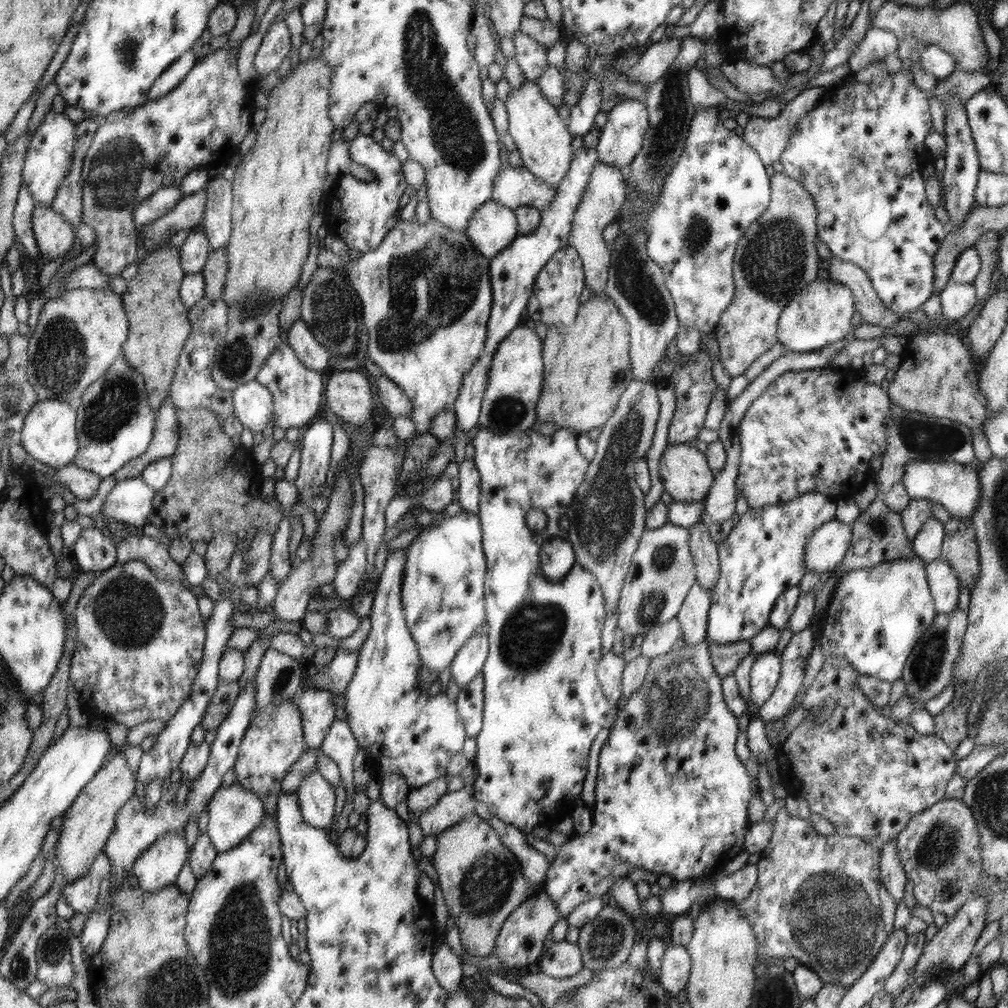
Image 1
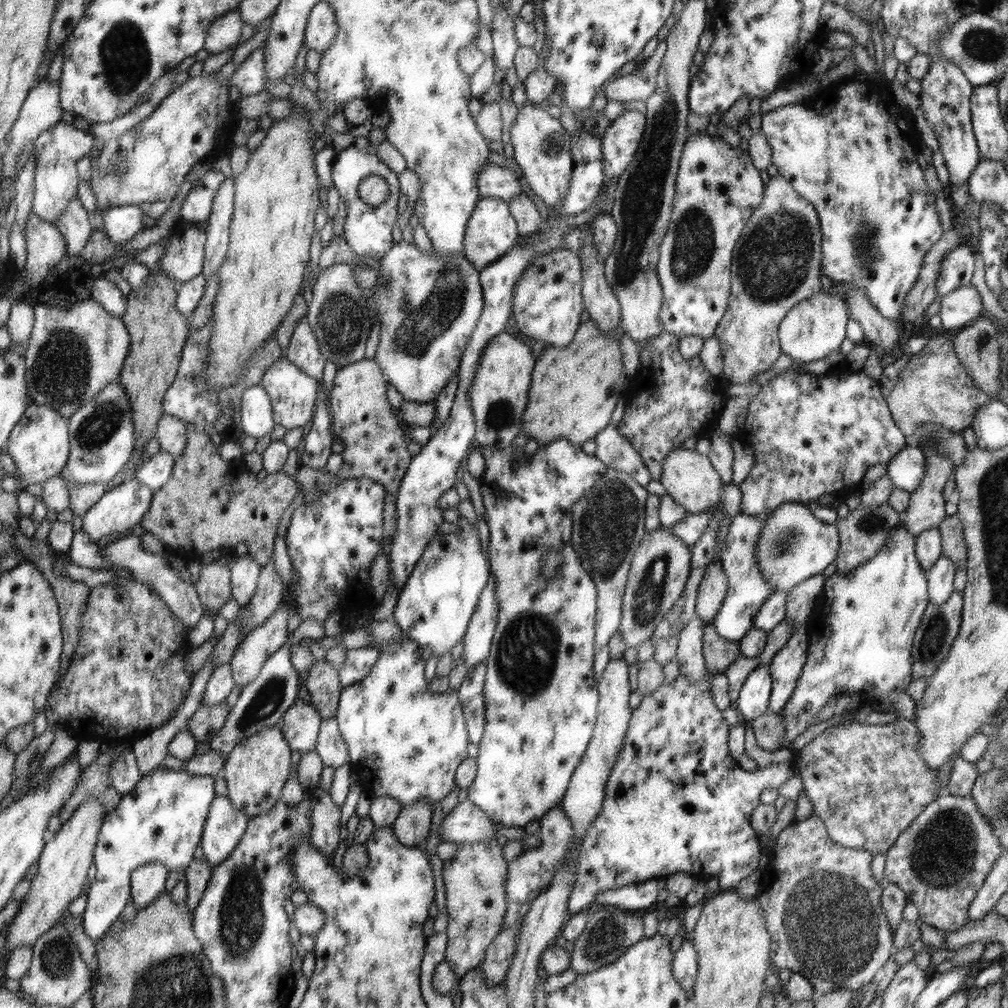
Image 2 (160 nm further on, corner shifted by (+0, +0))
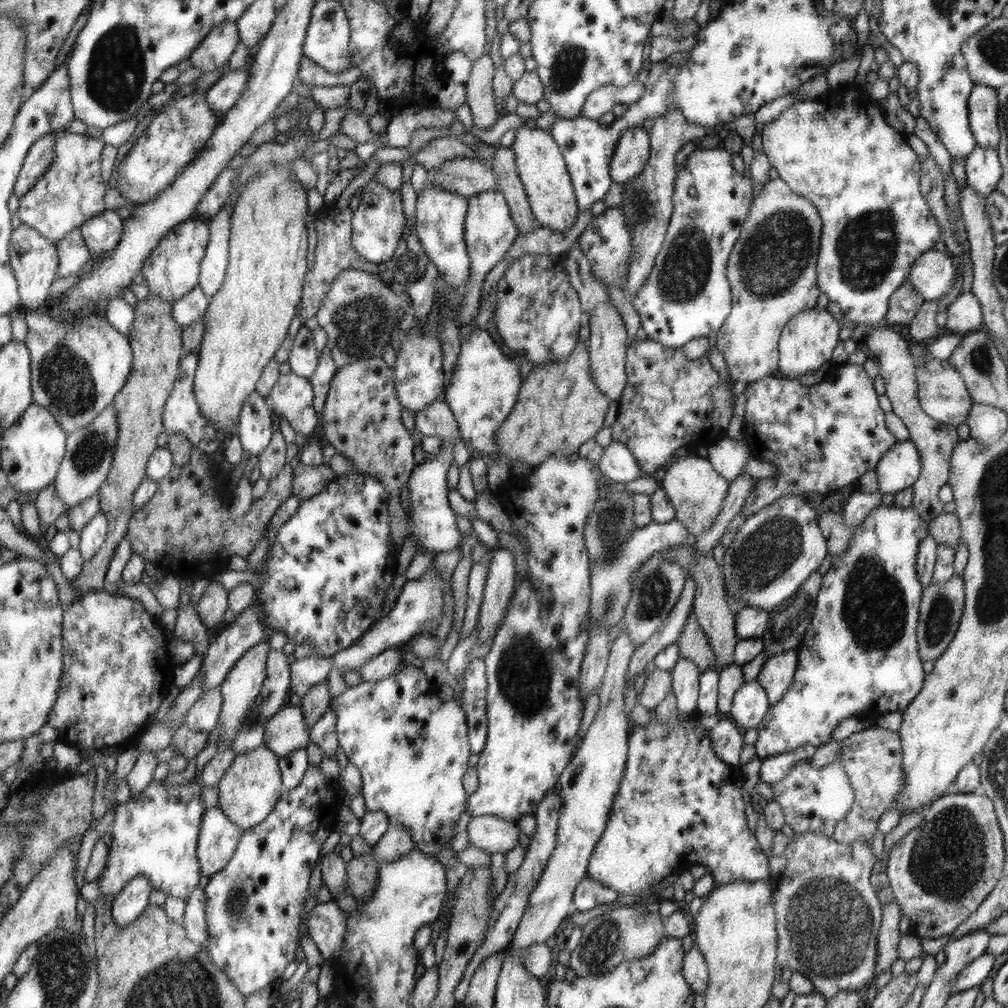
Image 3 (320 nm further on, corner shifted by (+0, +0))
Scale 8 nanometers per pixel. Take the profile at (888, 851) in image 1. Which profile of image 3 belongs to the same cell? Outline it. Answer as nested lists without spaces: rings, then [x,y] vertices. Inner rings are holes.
[[[893,898],[888,905],[882,906],[882,910],[881,925],[877,934],[875,975],[889,970],[894,961],[899,959],[897,950],[901,933],[898,924],[902,918],[900,907]]]

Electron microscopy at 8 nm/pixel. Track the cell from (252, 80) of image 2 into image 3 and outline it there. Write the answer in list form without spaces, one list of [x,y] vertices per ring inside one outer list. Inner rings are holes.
[[[248,64],[239,70],[230,70],[206,92],[206,101],[209,102],[210,109],[214,109],[214,114],[222,113],[224,116],[237,105],[248,87],[251,74]]]

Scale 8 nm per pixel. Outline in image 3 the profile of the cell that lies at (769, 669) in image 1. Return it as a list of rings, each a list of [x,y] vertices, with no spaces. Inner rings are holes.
[[[752,680],[745,682],[737,692],[728,717],[741,729],[747,731],[750,728],[757,728],[764,722],[771,706],[765,686],[762,686],[758,680]]]

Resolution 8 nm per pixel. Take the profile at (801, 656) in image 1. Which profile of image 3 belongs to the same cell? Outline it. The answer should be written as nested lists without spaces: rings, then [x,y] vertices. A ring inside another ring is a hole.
[[[796,649],[776,654],[763,662],[758,682],[765,686],[771,704],[785,697],[793,685],[793,679],[799,666]]]

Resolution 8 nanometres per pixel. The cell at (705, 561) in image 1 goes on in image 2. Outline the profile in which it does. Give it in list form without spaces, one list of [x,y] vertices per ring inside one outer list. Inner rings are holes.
[[[712,562],[706,567],[704,577],[698,585],[695,612],[704,624],[711,625],[714,618],[721,611],[725,597],[728,595],[728,574],[720,562]]]

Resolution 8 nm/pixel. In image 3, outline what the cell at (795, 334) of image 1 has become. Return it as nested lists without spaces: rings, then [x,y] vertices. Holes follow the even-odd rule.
[[[818,307],[808,308],[789,320],[788,326],[781,331],[779,359],[777,370],[779,376],[790,380],[797,380],[800,374],[812,373],[818,370],[826,360],[832,358],[832,350],[838,346],[840,326],[834,316],[827,309]]]

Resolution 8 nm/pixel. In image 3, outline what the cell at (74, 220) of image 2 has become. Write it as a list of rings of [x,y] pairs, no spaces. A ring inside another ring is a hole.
[[[74,230],[56,244],[59,255],[58,276],[66,277],[82,270],[82,266],[92,260],[91,251],[84,244],[80,230]]]

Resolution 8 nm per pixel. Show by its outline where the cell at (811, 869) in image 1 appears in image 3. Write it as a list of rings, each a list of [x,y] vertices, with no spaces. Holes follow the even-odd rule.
[[[804,833],[795,834],[795,838],[790,838],[783,857],[787,863],[780,876],[780,883],[775,887],[773,894],[774,908],[777,911],[777,929],[780,933],[780,963],[782,968],[790,968],[791,971],[806,975],[813,984],[813,988],[821,992],[827,999],[837,995],[840,991],[859,991],[866,986],[866,982],[873,980],[875,976],[875,964],[877,959],[877,934],[881,925],[883,915],[880,899],[876,897],[876,892],[870,883],[870,874],[873,872],[874,864],[879,863],[872,853],[871,845],[863,840],[855,840],[851,843],[835,841],[833,837],[825,836],[824,833]]]

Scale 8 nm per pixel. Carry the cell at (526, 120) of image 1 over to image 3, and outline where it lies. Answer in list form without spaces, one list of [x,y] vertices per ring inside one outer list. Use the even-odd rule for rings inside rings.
[[[537,127],[520,128],[515,136],[516,140],[511,148],[517,157],[517,171],[539,226],[546,226],[556,232],[566,232],[574,226],[580,206],[577,205],[576,190],[573,188],[561,146],[558,146],[550,131]]]

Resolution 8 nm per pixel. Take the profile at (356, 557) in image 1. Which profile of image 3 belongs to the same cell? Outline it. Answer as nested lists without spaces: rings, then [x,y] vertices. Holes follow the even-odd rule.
[[[270,650],[267,660],[266,681],[261,689],[261,695],[257,697],[256,702],[253,703],[252,708],[243,718],[242,724],[233,734],[233,738],[229,742],[225,742],[224,748],[233,750],[236,754],[242,754],[263,744],[267,722],[282,707],[291,702],[290,688],[292,688],[292,682],[290,681],[290,671],[290,665],[286,661],[286,654],[280,650]]]

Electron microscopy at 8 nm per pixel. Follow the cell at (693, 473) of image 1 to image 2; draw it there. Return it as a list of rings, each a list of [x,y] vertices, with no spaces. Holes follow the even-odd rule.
[[[682,446],[672,451],[665,458],[664,470],[659,481],[665,486],[666,494],[682,505],[688,514],[708,512],[715,504],[721,502],[724,482],[712,466],[710,459],[696,450]]]

